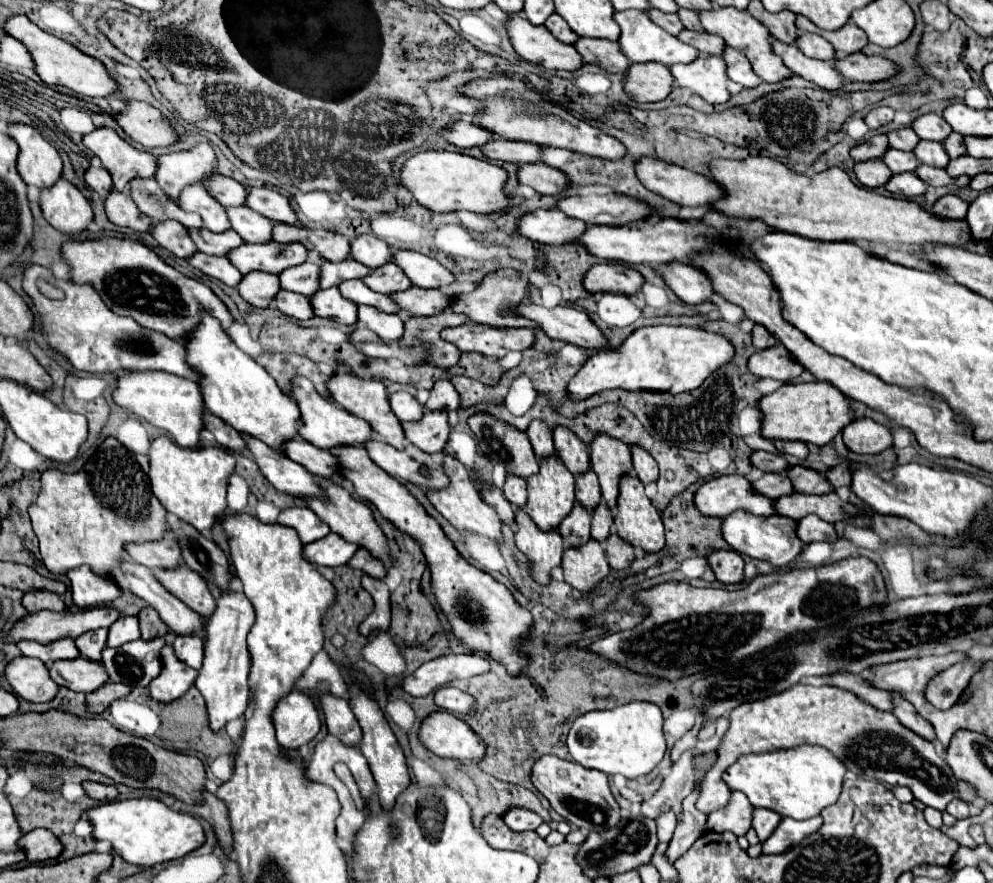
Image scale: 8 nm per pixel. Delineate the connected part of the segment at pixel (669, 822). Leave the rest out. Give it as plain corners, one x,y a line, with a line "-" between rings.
672,811
662,813
656,819
656,827
658,827
658,841
668,843
672,839
672,835
674,835
674,829
676,829
676,815

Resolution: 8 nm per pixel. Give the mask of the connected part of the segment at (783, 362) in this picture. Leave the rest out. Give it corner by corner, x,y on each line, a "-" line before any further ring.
782,343
754,353
748,359
748,369
756,377
770,377
780,383
788,383
804,371
804,367
788,353
788,349

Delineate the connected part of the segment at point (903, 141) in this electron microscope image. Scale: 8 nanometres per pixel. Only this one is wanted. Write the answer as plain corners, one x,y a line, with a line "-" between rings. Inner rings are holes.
902,127
898,131
890,131
888,141
890,141
890,147
894,147
894,149
912,151
920,139
918,139
918,135
914,135
914,131
910,127

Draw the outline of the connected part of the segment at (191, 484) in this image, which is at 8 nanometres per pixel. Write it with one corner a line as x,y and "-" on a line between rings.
160,435
150,445
150,483
152,491
158,495
160,503
168,513
174,513
182,521
196,527
200,533
210,531
214,523
228,509
226,487
234,473
236,459
232,453
220,447
200,447
184,449
172,443
166,435

